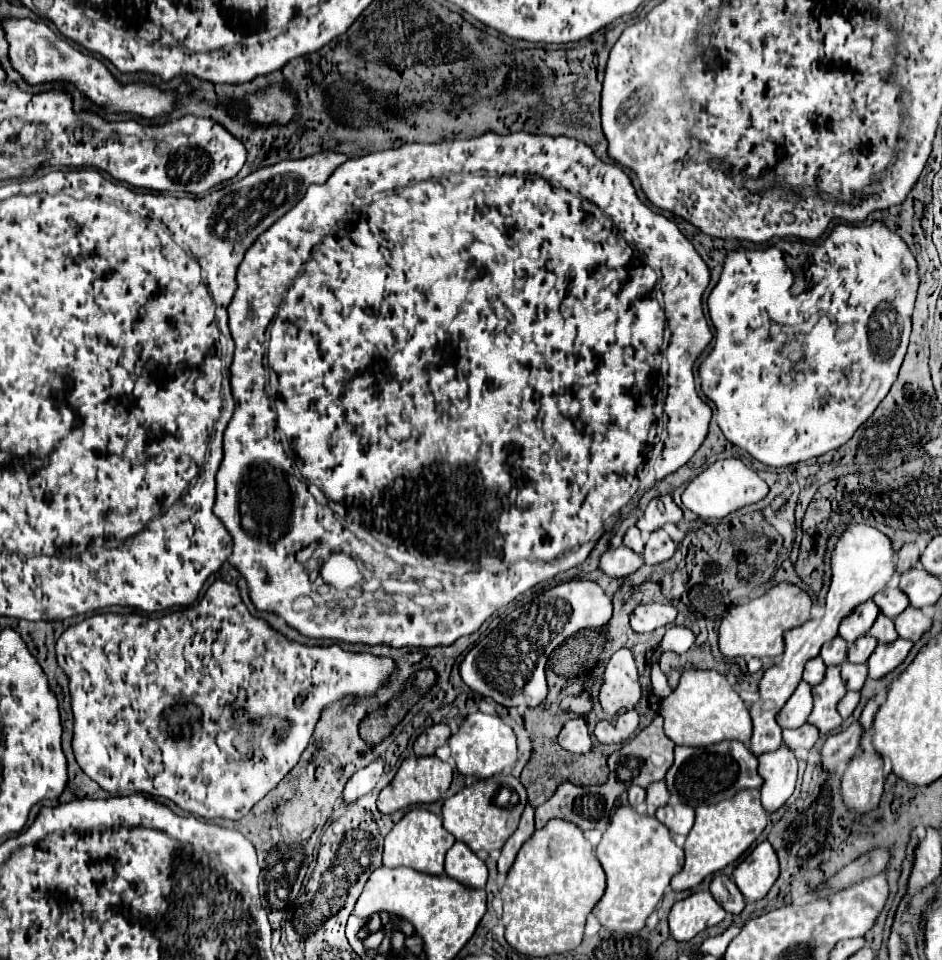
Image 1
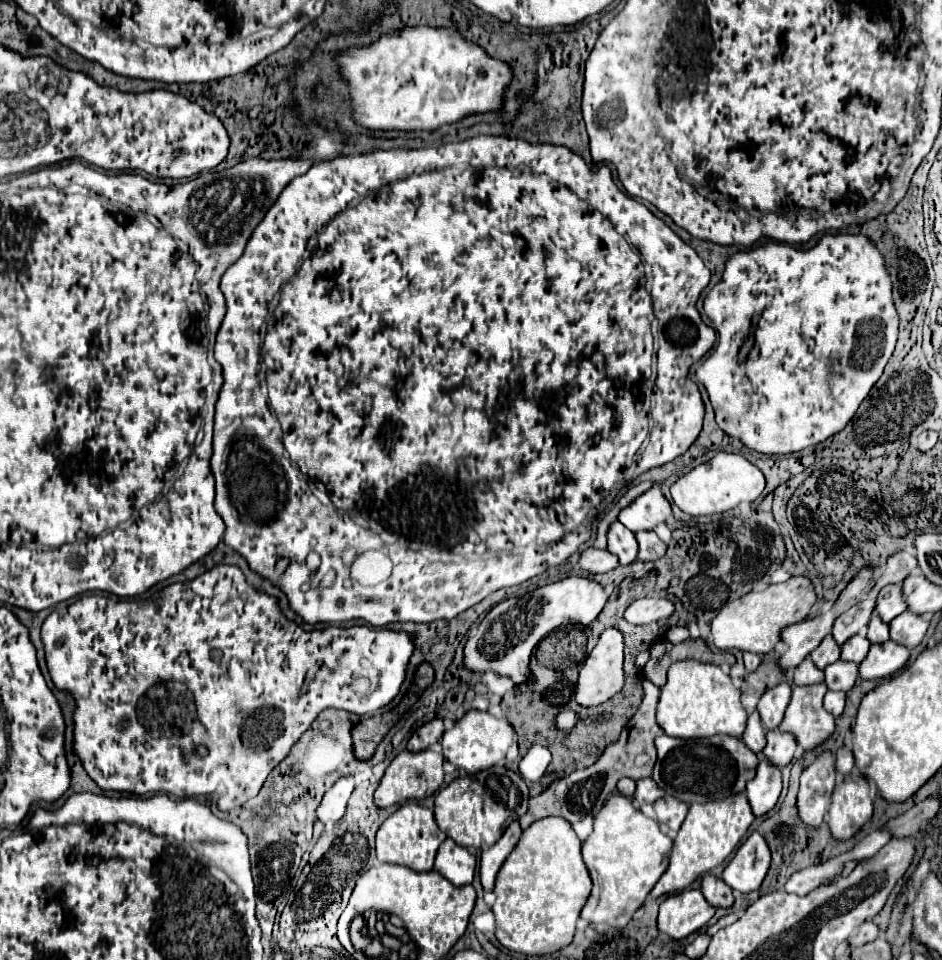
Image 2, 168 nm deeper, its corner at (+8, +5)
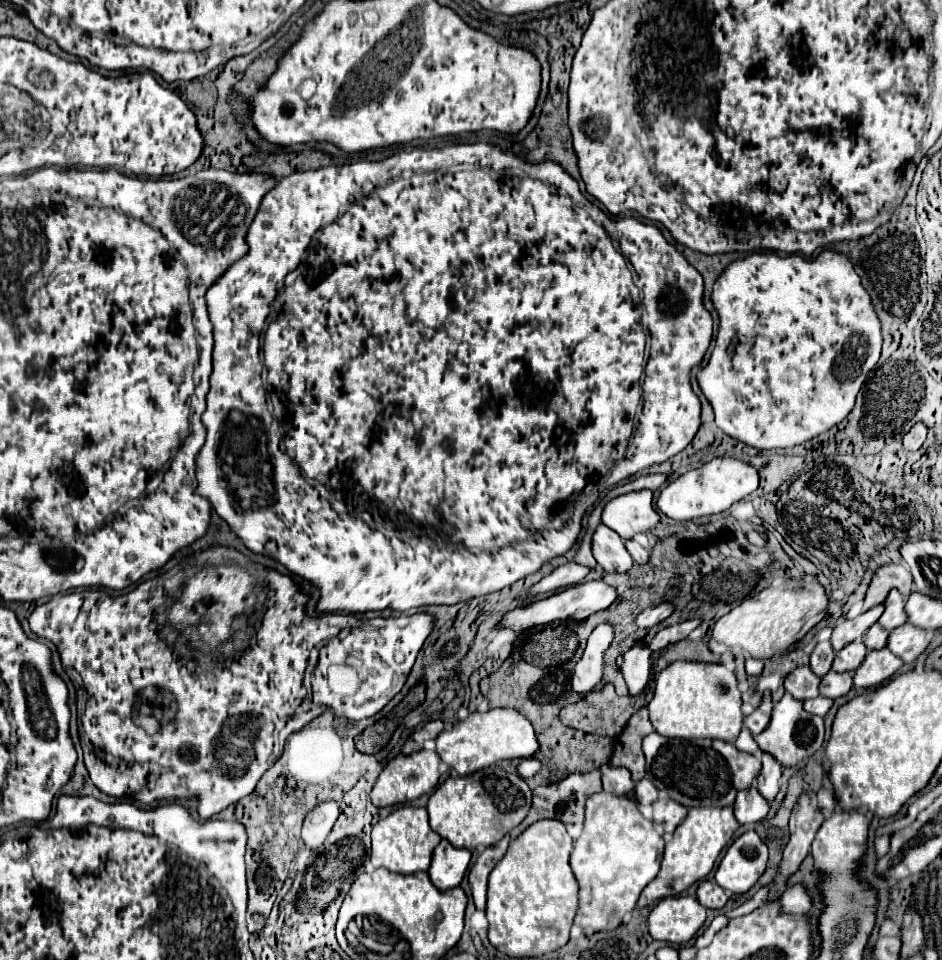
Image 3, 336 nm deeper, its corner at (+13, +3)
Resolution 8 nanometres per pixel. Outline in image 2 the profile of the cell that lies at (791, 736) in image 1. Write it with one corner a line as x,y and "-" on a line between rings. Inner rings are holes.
773,730
773,732
767,732
767,746
765,746
763,754
775,766
785,766
791,762
795,748
797,748
797,742
793,740
793,736
789,736
789,732

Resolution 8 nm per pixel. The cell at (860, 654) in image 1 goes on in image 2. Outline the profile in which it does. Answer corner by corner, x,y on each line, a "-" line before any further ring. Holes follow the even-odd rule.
855,634
841,646
841,660
845,660
845,662
851,660
851,662
859,664
867,656
869,646
871,646
871,642
865,636

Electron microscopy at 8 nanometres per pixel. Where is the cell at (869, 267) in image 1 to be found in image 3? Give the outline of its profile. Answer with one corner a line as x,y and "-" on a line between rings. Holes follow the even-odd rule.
826,250
812,262
800,254
780,256
774,252
753,252
742,260
732,262
722,272
722,276
714,284
712,302
720,314
720,330
718,330
716,344
714,344
714,350
712,350
708,364
698,372
698,384
714,408
718,428
722,428
728,436
732,436
732,438
736,438
748,446
754,446
754,448
766,448
766,450
792,448
792,446
804,444
804,442
812,440
814,436
826,432
828,428
836,426
838,422
842,422
850,414
850,410
854,408
854,400
856,400
860,386
864,384
868,372
876,366
876,362
880,358
882,332
880,332
880,320
872,308
870,296
860,286
860,278
854,272
852,262
844,254
836,254
836,252
-
848,338
850,338
850,360
842,360
842,356
846,354

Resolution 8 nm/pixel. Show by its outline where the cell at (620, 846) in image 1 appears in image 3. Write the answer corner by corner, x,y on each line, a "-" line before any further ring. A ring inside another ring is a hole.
598,792
586,800
584,832
574,842
570,866
580,886
580,908
574,918
570,938
582,930
601,932
616,928
626,912
636,906
644,886
652,882
660,870
664,838
646,820
636,802
626,796

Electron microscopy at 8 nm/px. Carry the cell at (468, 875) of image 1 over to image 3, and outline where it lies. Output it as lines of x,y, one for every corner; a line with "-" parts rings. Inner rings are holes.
440,840
440,844
432,852
432,864
428,868
428,876
436,888
448,890
456,888
470,864
470,852
464,848
450,846
448,840

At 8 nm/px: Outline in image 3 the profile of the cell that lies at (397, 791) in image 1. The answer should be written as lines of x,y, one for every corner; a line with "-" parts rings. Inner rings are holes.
420,750
420,752
410,754
410,756
398,754
380,772
380,776
378,776
378,780
370,792
372,804
378,808
384,808
384,806
392,806
392,804
412,802
412,800
420,798
422,794
432,792
438,784
438,778
440,778
438,764
440,764
440,756
436,752
430,752
430,750

